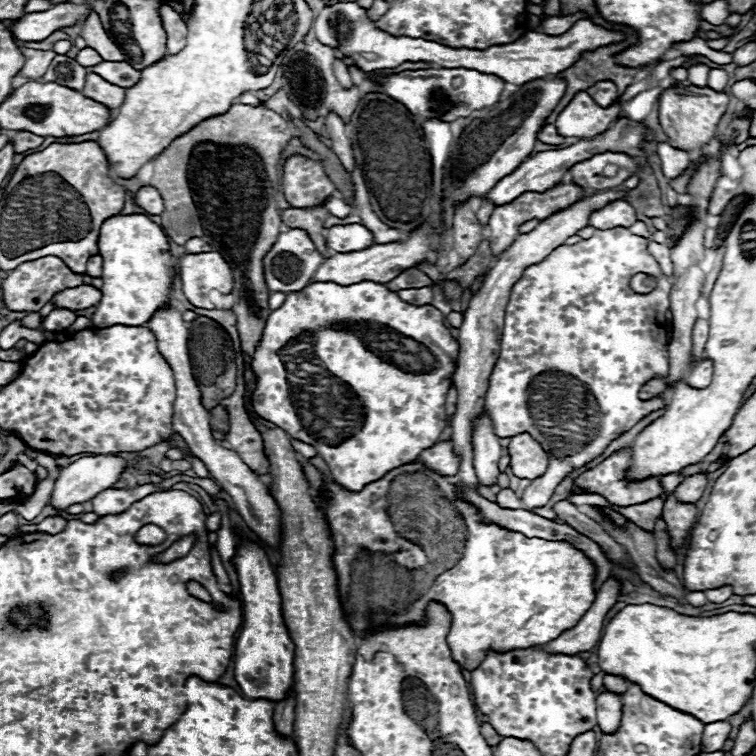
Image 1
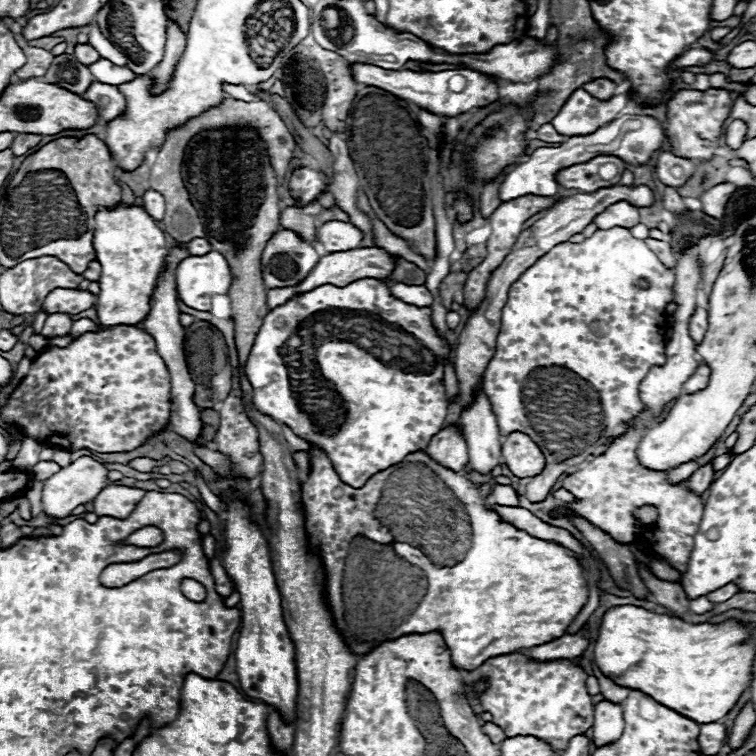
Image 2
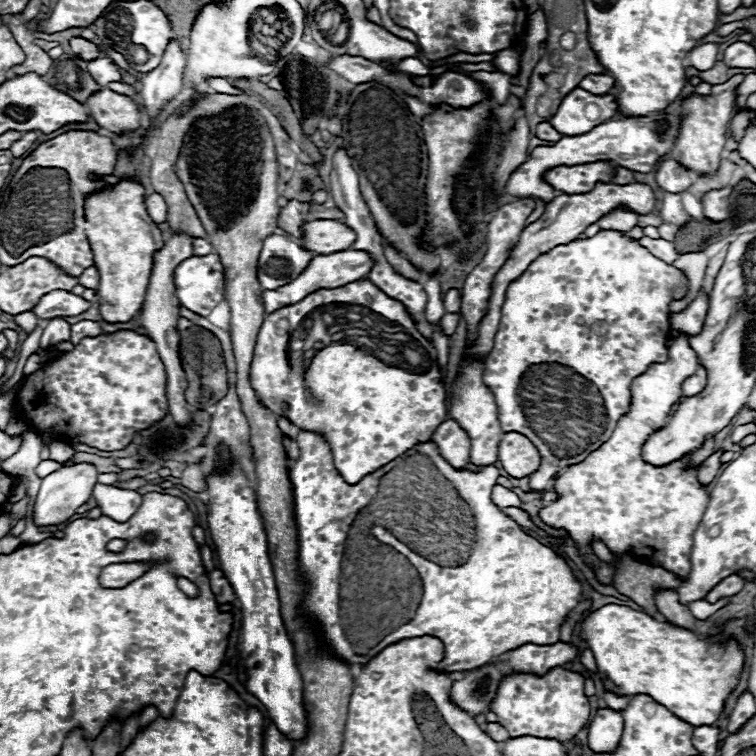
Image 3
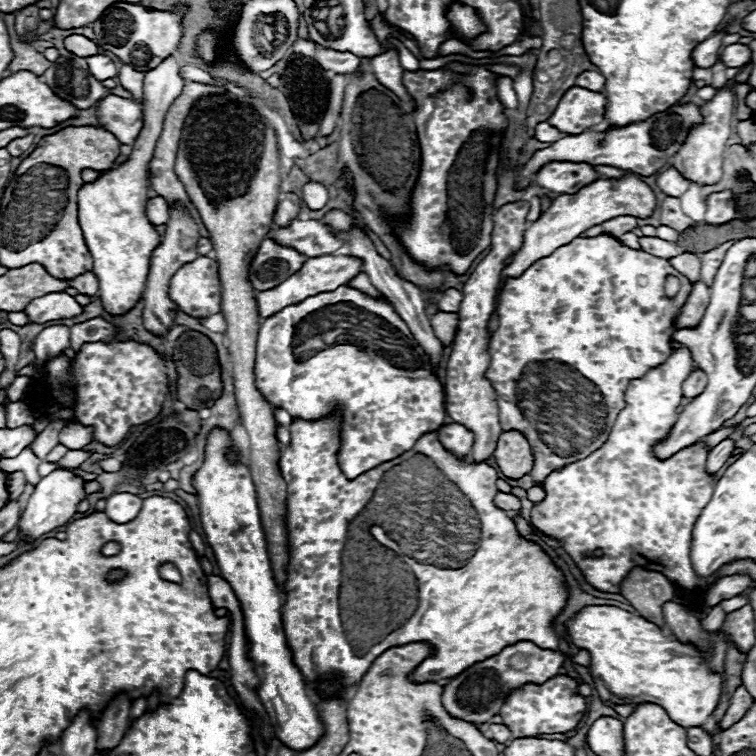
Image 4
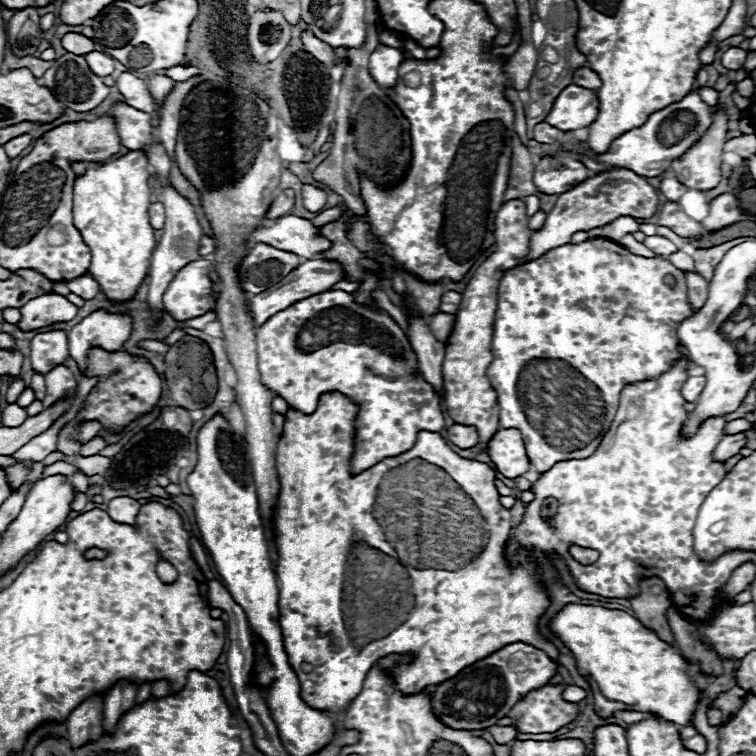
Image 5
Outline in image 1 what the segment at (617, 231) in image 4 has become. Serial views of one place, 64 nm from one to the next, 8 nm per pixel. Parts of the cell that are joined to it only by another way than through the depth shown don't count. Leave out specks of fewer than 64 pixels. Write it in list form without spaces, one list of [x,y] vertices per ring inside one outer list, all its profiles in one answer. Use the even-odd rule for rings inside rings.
[[[626,200],[608,202],[600,210],[594,210],[588,218],[588,226],[594,226],[598,230],[616,228],[616,226],[630,226],[634,222],[636,222],[636,212]]]

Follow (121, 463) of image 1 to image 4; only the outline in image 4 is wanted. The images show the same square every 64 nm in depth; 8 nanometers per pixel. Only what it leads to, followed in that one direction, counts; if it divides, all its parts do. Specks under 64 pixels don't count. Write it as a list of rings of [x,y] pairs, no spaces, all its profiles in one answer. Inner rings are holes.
[[[54,470],[48,476],[44,476],[38,482],[34,494],[30,496],[22,518],[18,520],[20,534],[30,534],[34,540],[38,540],[42,534],[54,530],[58,526],[64,526],[76,514],[76,506],[86,498],[84,482],[86,480],[82,476],[76,476],[70,470]]]

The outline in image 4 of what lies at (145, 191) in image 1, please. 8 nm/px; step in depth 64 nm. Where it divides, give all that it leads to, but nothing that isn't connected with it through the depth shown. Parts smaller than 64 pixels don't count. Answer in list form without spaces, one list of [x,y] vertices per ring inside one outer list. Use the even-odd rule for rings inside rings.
[[[162,196],[150,198],[146,202],[146,212],[148,212],[148,218],[150,218],[150,222],[154,226],[168,222],[168,204],[166,204],[166,200]]]

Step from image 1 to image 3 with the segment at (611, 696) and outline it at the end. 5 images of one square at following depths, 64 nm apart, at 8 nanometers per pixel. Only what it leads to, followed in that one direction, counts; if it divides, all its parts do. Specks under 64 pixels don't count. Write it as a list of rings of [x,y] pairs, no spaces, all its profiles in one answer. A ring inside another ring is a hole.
[[[598,708],[588,726],[588,746],[594,752],[610,752],[618,746],[624,730],[622,712],[612,708]]]

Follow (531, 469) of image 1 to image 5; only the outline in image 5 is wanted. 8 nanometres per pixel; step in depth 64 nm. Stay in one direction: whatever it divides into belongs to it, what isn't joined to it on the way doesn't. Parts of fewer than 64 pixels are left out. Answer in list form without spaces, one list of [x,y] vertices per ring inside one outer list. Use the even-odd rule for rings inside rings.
[[[514,428],[498,430],[488,444],[488,454],[496,464],[496,470],[506,478],[518,478],[530,468],[522,434]]]

